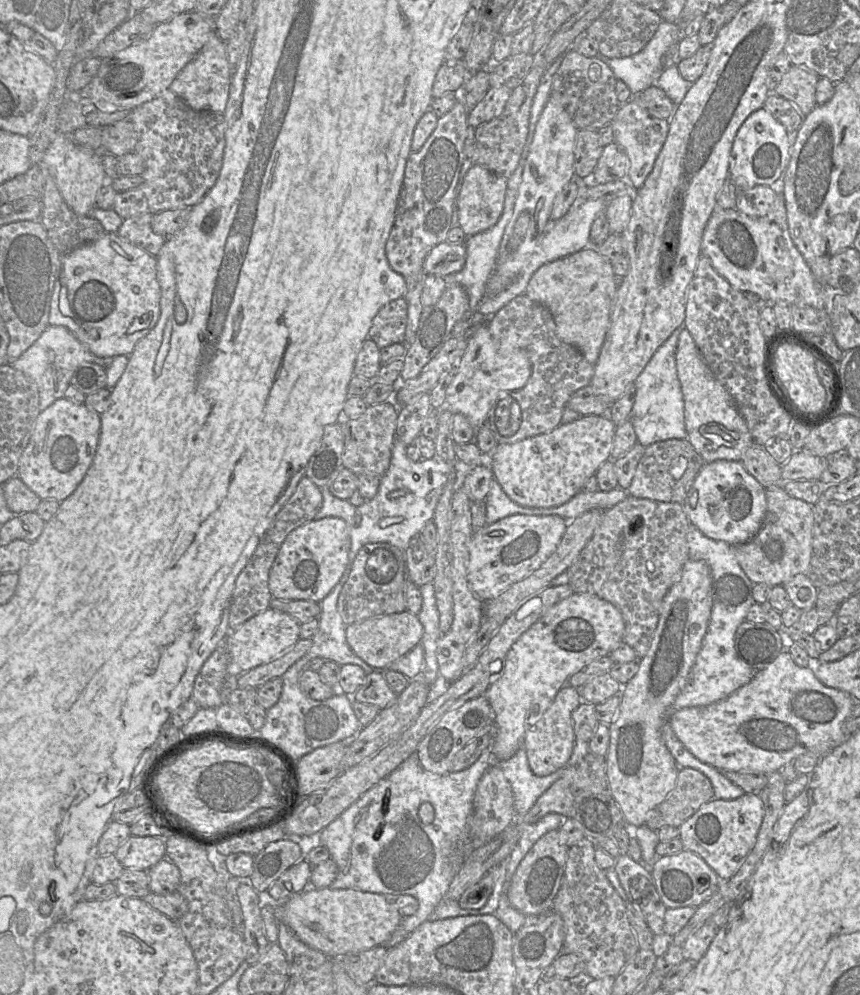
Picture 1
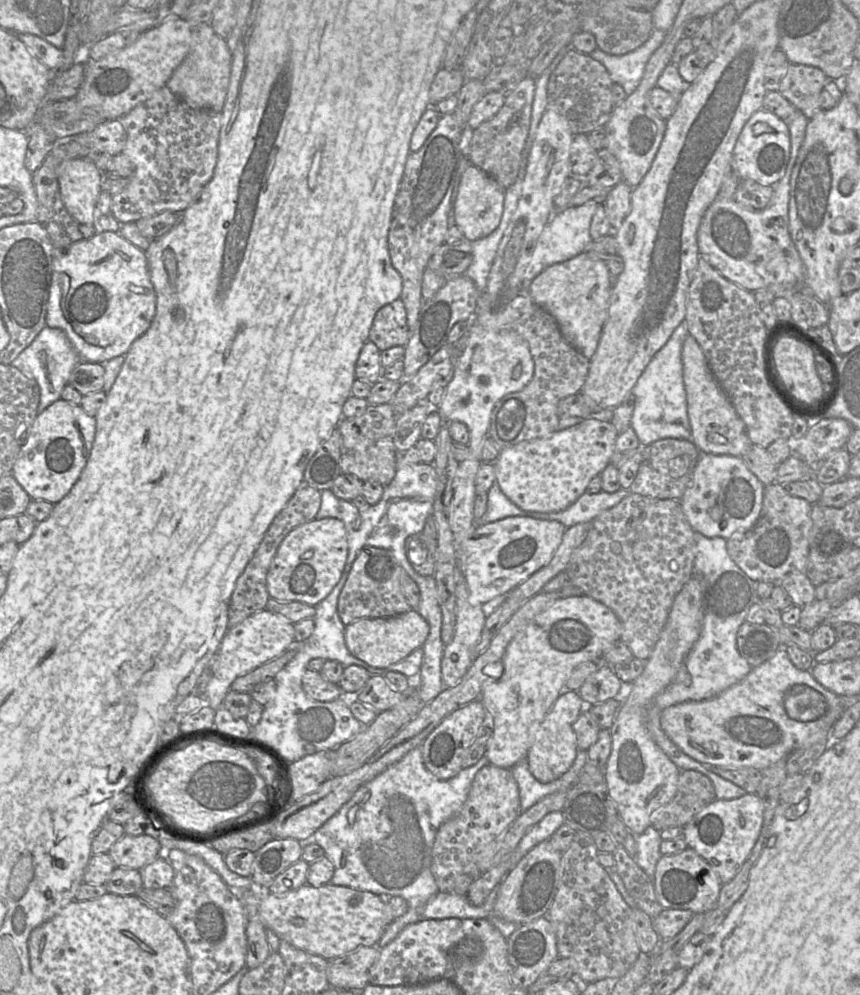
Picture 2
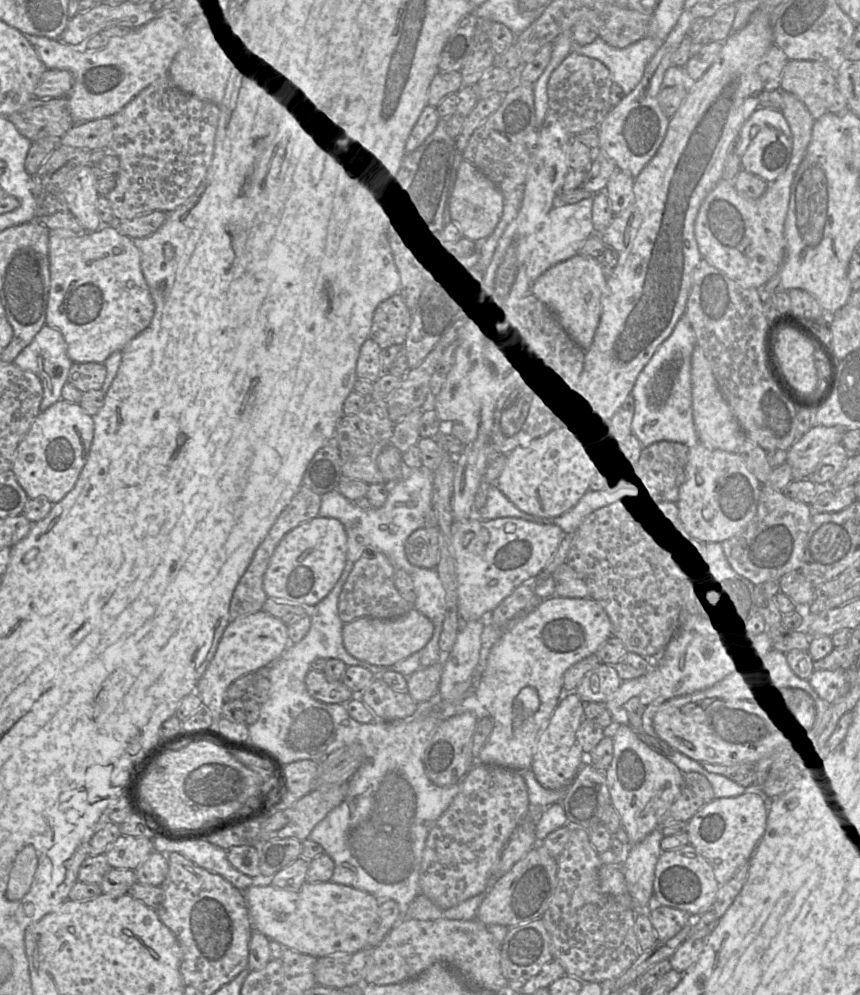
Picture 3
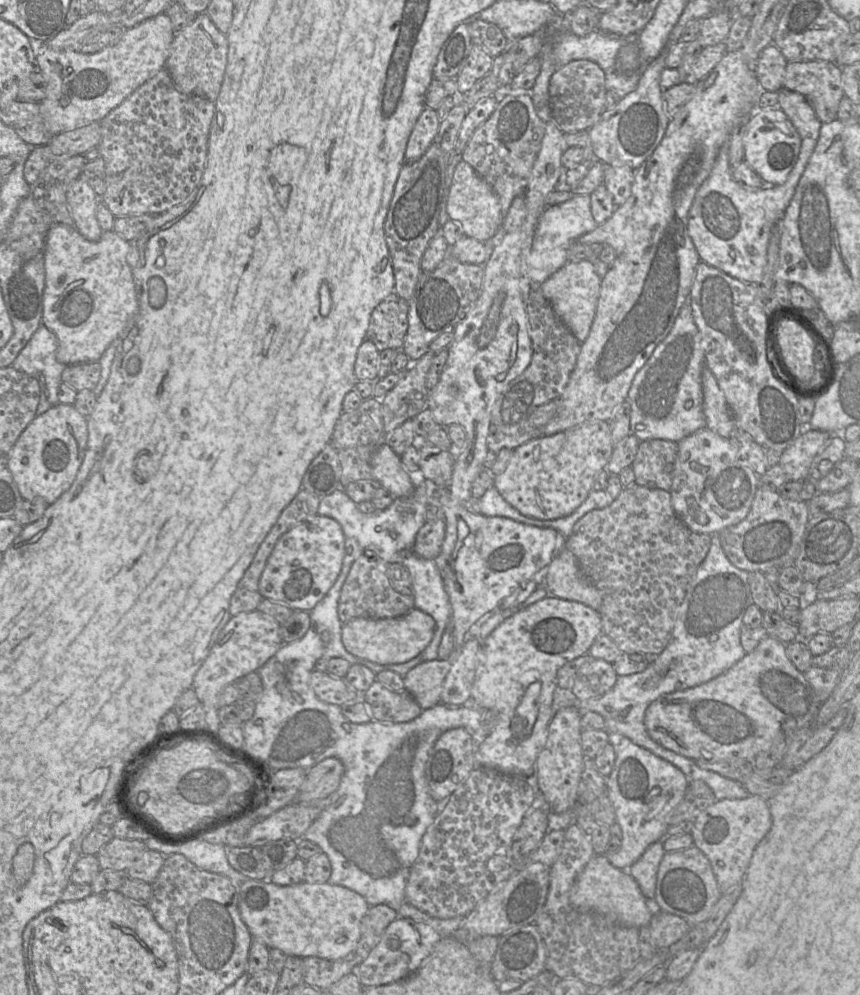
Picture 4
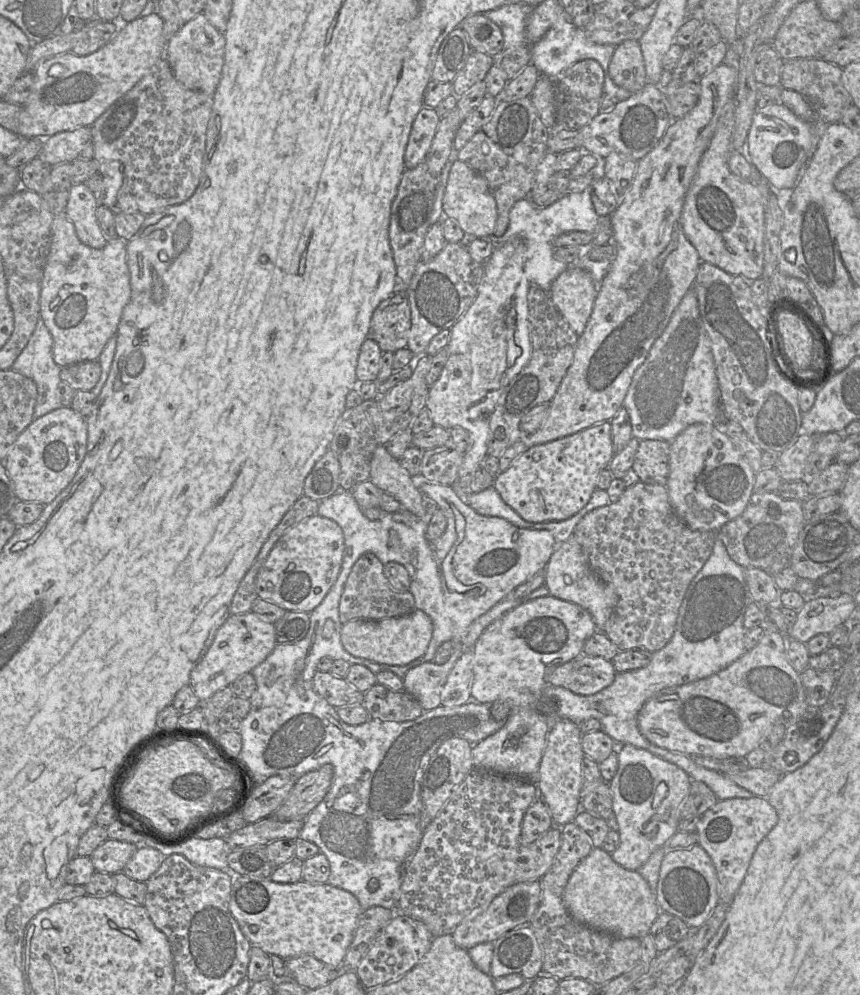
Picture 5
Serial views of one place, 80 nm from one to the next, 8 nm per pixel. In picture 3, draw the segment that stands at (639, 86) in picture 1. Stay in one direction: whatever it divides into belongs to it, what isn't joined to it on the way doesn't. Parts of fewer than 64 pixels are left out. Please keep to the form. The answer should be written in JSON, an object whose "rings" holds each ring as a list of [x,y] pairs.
{"rings":[[[645,36],[622,49],[612,47],[597,37],[587,45],[579,45],[572,39],[571,52],[597,59],[603,63],[613,83],[619,85],[626,96],[640,82],[647,63],[659,46],[660,44],[650,36]]]}

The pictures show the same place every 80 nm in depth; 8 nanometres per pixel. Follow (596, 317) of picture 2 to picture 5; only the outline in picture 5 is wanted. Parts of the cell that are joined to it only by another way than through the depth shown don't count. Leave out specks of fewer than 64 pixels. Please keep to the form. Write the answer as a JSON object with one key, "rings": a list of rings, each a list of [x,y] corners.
{"rings":[[[569,266],[554,280],[548,293],[570,328],[580,336],[592,314],[598,284],[588,272]]]}

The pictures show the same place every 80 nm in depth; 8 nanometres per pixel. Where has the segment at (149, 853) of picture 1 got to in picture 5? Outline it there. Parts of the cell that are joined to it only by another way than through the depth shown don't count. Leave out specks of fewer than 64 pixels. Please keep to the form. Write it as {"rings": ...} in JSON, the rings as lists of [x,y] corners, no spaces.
{"rings":[[[108,838],[90,856],[95,871],[109,874],[123,872],[137,848],[138,846],[131,842]]]}

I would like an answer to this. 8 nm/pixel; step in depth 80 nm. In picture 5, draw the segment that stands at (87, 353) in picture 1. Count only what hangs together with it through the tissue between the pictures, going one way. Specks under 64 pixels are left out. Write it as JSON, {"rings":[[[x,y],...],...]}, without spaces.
{"rings":[[[40,318],[28,344],[11,367],[12,370],[32,379],[36,383],[38,394],[34,408],[34,418],[41,417],[63,406],[59,392],[59,384],[61,382],[60,372],[62,367],[54,361],[53,345],[53,337]]]}

